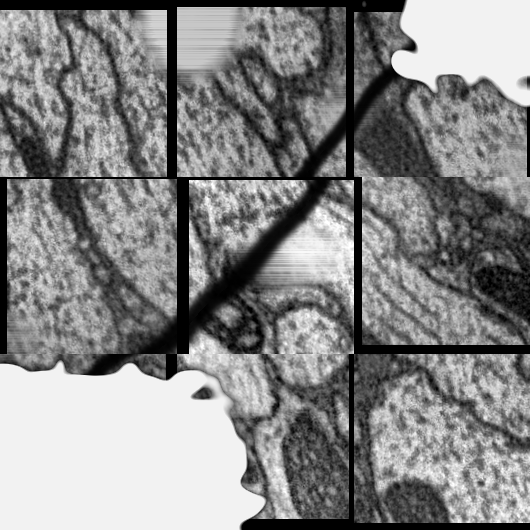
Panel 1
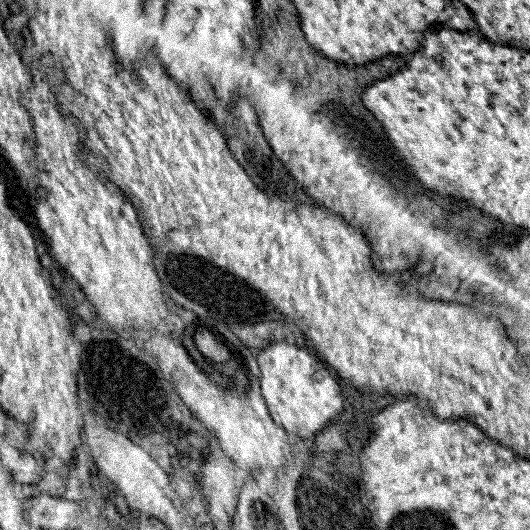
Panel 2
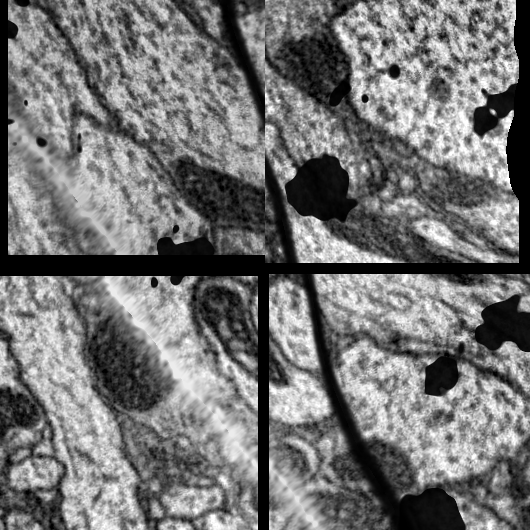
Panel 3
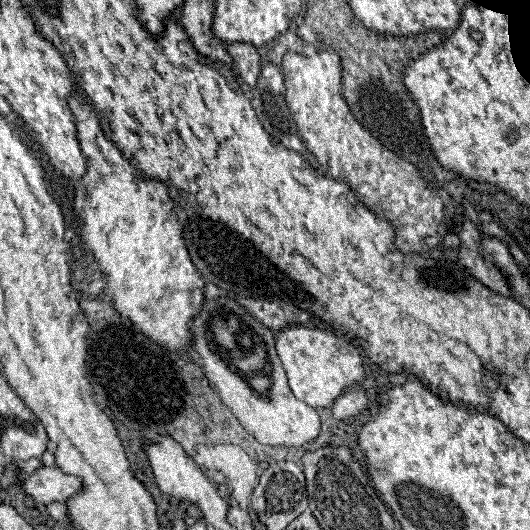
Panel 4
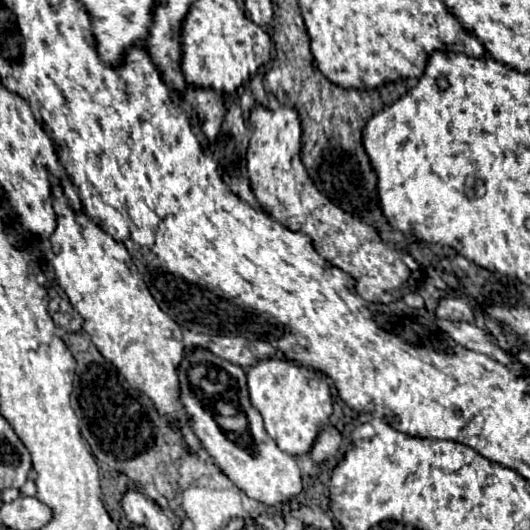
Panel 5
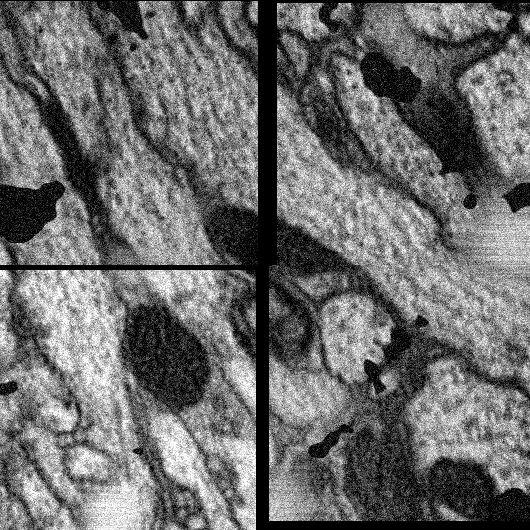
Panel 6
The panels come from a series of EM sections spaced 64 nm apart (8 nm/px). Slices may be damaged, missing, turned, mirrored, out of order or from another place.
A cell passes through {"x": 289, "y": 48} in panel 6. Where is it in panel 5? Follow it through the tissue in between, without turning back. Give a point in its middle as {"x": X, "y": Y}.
{"x": 212, "y": 107}

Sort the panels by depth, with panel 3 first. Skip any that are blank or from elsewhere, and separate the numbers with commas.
3, 5, 4, 6, 2, 1

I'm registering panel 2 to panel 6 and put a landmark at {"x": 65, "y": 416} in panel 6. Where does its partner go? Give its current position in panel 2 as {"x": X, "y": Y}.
{"x": 21, "y": 467}

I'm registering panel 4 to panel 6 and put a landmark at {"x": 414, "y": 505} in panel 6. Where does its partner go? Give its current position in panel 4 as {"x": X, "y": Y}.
{"x": 381, "y": 520}

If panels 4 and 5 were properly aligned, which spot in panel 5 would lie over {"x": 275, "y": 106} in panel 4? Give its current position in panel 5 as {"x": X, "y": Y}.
{"x": 235, "y": 163}

